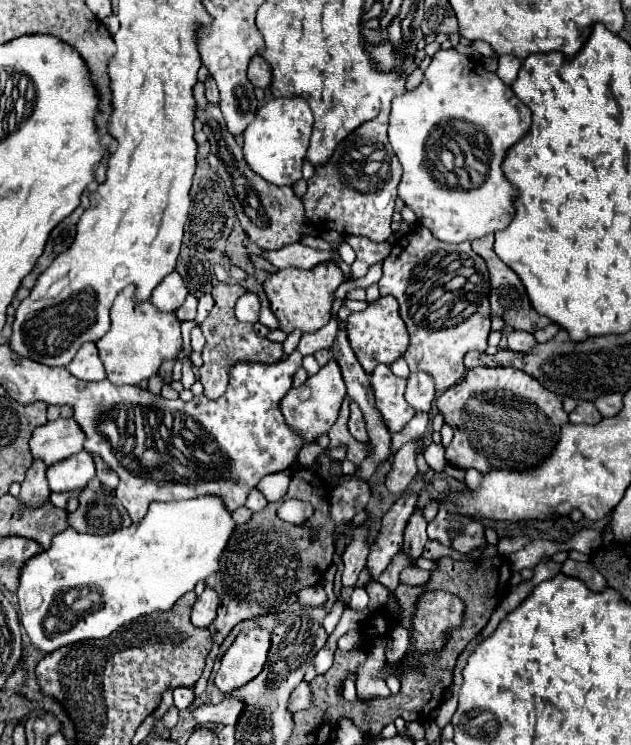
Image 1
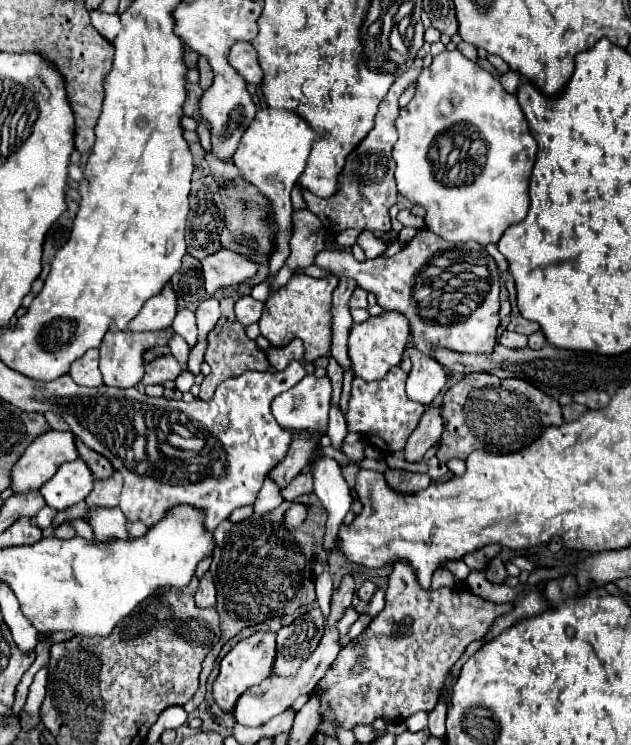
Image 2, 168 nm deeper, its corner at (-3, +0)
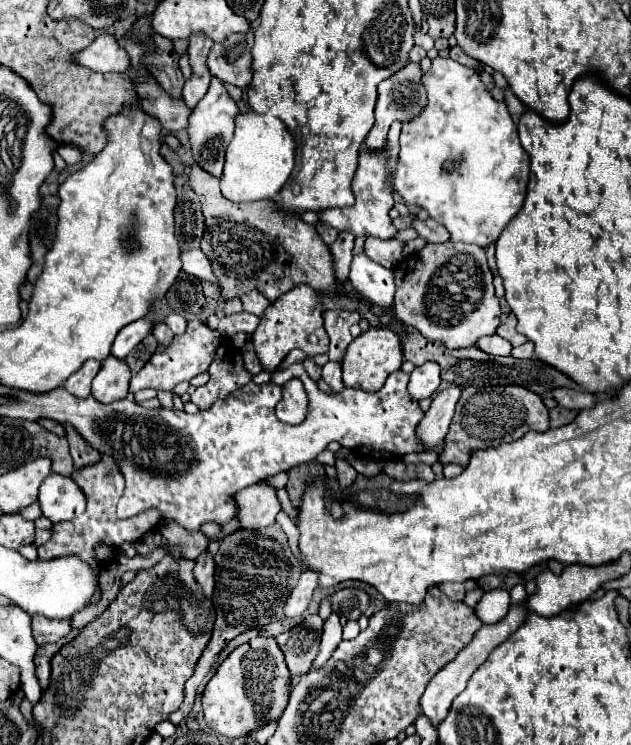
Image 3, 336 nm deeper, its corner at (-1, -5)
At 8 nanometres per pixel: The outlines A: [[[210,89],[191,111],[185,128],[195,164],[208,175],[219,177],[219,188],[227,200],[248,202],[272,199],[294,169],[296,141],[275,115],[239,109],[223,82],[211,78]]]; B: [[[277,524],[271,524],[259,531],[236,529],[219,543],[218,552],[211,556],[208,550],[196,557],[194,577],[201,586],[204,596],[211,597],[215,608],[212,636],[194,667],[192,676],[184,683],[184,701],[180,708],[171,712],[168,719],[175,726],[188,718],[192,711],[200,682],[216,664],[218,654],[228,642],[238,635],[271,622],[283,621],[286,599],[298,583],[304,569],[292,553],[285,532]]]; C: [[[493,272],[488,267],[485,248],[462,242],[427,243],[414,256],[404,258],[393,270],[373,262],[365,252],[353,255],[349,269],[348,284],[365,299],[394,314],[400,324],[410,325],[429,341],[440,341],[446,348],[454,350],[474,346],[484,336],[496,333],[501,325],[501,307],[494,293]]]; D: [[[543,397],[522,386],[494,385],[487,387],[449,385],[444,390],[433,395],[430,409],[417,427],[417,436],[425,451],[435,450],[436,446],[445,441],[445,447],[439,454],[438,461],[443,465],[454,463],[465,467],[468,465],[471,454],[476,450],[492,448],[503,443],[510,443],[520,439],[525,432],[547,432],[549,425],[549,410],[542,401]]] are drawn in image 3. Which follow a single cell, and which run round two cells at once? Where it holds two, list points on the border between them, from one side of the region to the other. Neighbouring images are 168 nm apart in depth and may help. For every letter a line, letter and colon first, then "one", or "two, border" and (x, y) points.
A: two, border (242, 110), (232, 121), (232, 136), (225, 147), (220, 177)
B: two, border (213, 556), (215, 570), (214, 587), (211, 597)
C: two, border (393, 270), (395, 286), (391, 307), (393, 312)
D: two, border (463, 387), (457, 399), (454, 413), (444, 438), (445, 440)

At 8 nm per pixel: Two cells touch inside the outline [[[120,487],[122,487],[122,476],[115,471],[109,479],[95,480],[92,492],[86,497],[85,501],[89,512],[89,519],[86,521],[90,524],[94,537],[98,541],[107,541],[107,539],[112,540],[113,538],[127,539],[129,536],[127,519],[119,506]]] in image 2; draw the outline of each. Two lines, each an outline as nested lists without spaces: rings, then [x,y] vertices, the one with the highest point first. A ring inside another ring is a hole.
[[[115,471],[109,479],[95,480],[92,492],[85,500],[87,510],[95,506],[119,506],[120,487],[122,487],[122,476],[118,471]]]
[[[95,506],[91,507],[88,512],[89,519],[86,521],[90,524],[96,540],[107,541],[107,539],[112,540],[113,538],[128,538],[127,519],[120,506]]]

